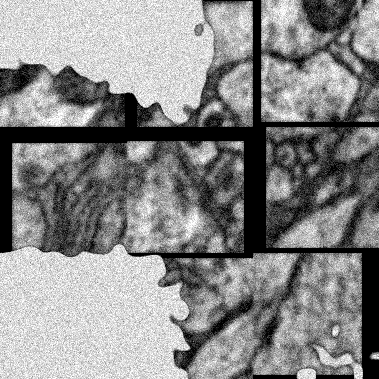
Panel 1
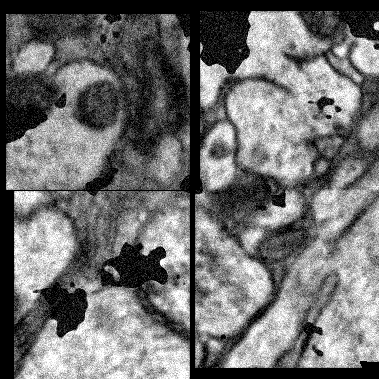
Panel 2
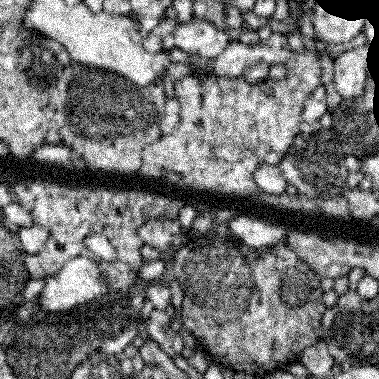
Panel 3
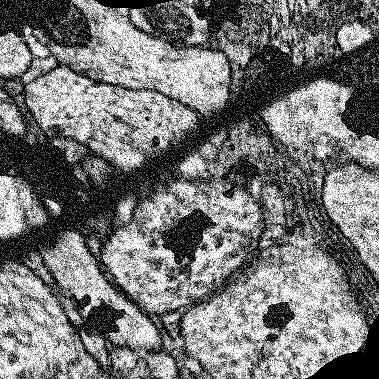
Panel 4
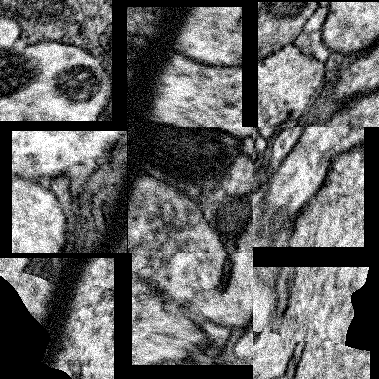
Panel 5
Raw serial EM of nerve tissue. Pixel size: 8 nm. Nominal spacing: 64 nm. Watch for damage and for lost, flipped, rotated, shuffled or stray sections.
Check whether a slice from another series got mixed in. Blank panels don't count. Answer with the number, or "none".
3

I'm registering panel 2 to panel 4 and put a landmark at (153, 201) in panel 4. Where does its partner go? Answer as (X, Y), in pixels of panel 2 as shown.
(226, 239)

